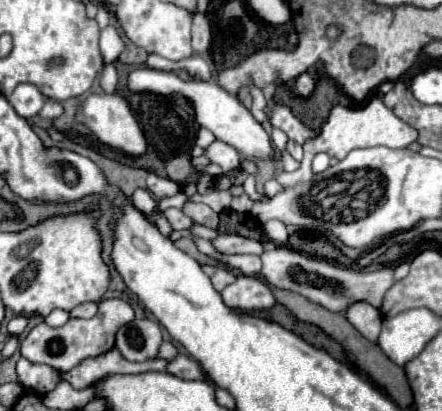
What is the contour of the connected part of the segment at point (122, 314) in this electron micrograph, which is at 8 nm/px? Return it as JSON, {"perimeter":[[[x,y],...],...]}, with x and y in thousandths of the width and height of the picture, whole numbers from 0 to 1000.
{"perimeter":[[[233,727],[224,732],[224,757],[206,776],[156,776],[138,796],[115,796],[106,786],[88,786],[66,805],[66,815],[48,830],[48,864],[75,883],[102,883],[133,903],[156,903],[179,888],[197,869],[219,869],[247,854],[260,835],[260,805],[301,781],[301,752],[278,727]]]}

